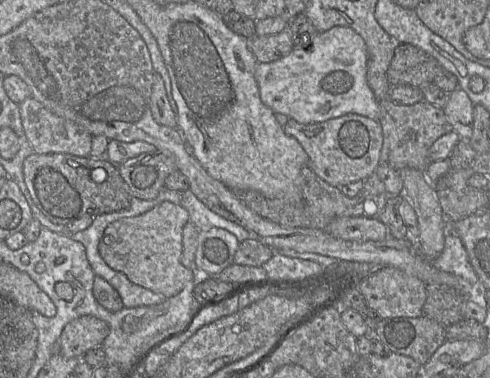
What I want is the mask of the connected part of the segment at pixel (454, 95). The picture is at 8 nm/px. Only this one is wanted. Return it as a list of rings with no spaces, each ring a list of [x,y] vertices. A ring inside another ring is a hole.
[[[459,87],[449,94],[449,100],[443,108],[453,131],[465,140],[469,140],[473,134],[473,108],[474,104]]]

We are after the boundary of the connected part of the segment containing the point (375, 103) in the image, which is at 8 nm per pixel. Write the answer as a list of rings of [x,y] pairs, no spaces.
[[[349,27],[317,33],[309,48],[294,48],[283,58],[257,63],[255,78],[263,104],[300,124],[327,121],[346,114],[379,120],[379,100],[367,83],[368,51],[362,37]]]

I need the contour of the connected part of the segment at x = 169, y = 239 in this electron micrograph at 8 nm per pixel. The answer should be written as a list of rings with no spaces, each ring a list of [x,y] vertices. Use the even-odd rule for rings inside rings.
[[[164,201],[142,215],[110,223],[99,241],[99,253],[110,268],[123,273],[131,282],[166,298],[173,297],[194,279],[192,269],[181,263],[182,233],[188,222],[185,208]]]

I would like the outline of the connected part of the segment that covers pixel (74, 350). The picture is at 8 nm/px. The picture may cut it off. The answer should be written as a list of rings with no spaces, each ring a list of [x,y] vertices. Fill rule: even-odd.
[[[94,316],[74,319],[66,324],[59,337],[59,354],[82,359],[88,350],[101,346],[109,332],[108,324]]]

